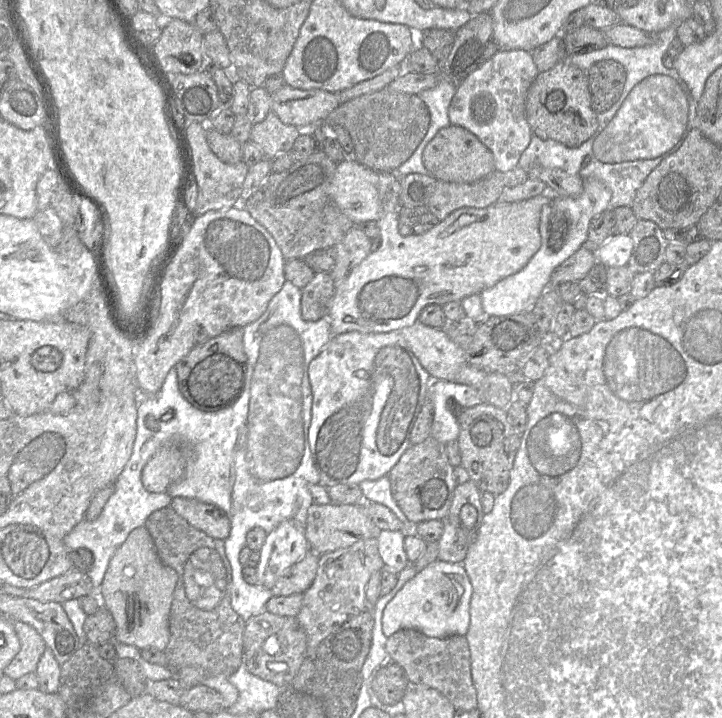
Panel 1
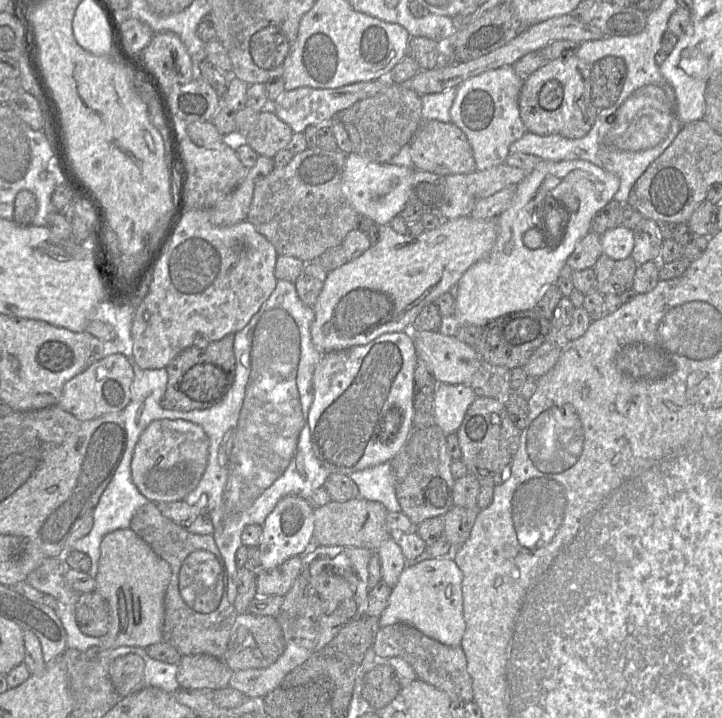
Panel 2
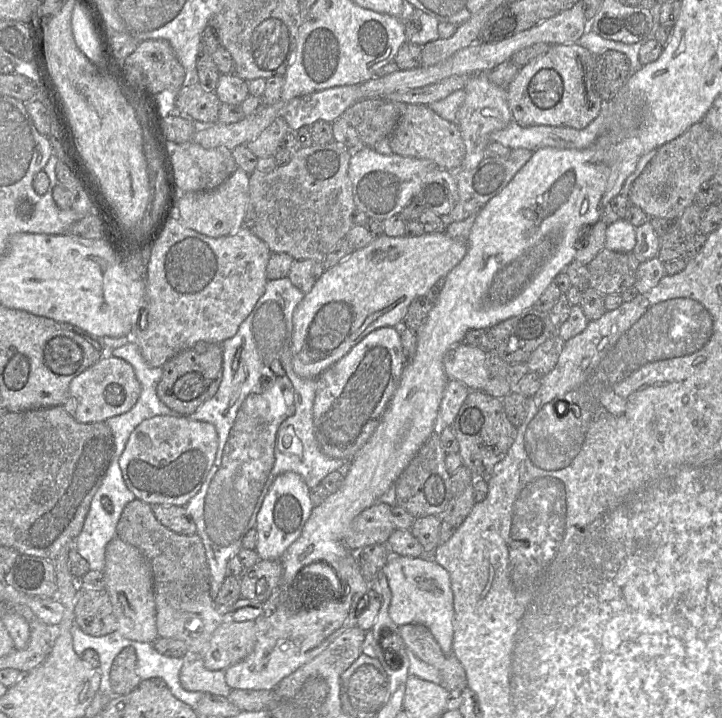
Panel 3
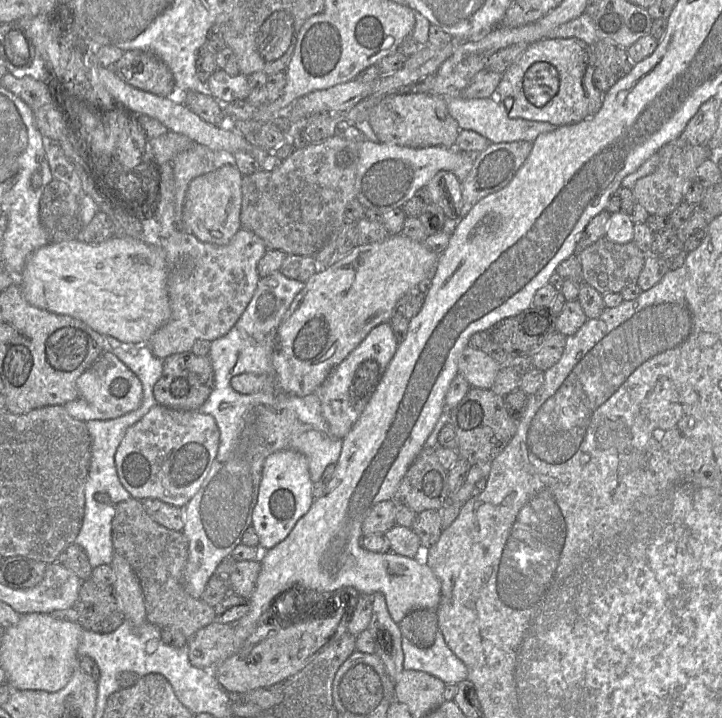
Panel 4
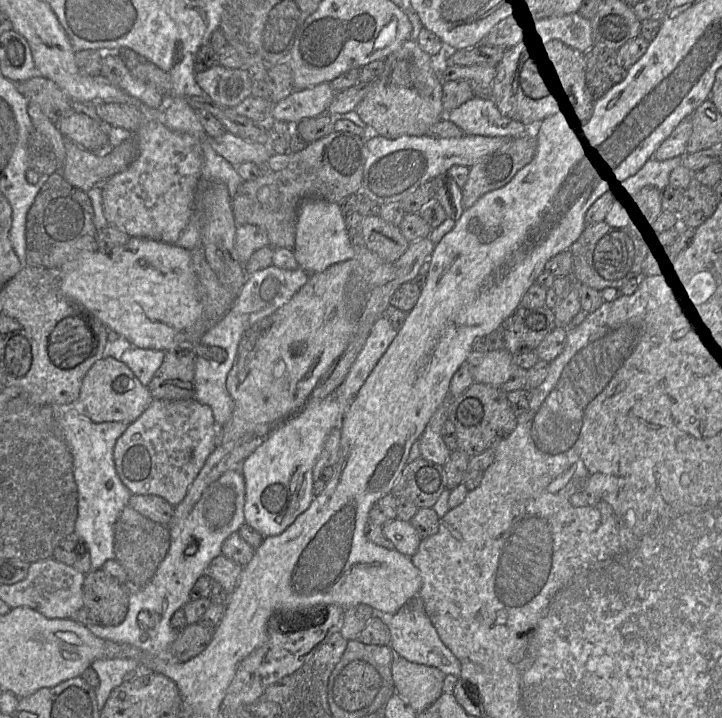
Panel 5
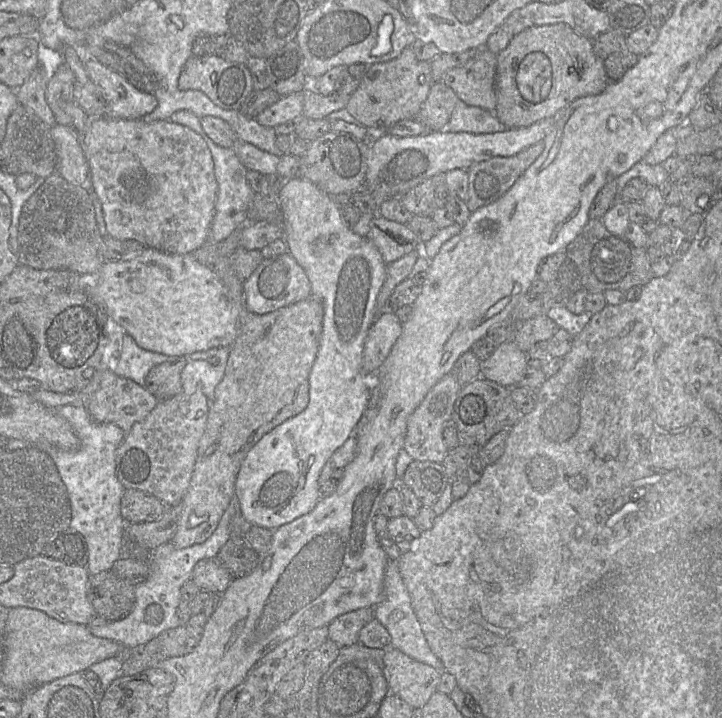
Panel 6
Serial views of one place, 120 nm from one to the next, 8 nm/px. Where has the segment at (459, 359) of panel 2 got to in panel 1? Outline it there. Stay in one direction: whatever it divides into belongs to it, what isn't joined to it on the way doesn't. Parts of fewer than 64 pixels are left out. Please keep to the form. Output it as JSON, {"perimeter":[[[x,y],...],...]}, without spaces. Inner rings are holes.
{"perimeter":[[[416,322],[400,333],[432,380],[454,382],[460,370],[468,365],[465,350],[455,344],[444,329]]]}

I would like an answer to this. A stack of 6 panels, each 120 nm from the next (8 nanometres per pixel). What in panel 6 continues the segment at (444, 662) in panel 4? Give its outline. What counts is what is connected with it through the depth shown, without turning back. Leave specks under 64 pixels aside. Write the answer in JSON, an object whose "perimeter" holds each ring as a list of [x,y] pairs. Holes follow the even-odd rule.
{"perimeter":[[[389,561],[386,566],[383,585],[383,600],[374,607],[374,618],[379,620],[391,635],[391,646],[409,657],[432,666],[441,674],[445,673],[442,661],[431,650],[421,625],[412,607],[410,595],[398,570],[397,561]]]}

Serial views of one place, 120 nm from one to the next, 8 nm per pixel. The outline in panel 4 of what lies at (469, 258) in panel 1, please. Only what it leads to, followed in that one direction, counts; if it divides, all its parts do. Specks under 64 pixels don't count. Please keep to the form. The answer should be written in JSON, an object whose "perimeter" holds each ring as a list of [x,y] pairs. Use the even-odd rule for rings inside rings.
{"perimeter":[[[402,234],[389,236],[386,240],[368,245],[357,245],[347,255],[339,258],[335,263],[328,267],[321,267],[314,275],[312,275],[305,283],[304,288],[295,296],[289,309],[284,315],[276,335],[276,343],[272,356],[272,365],[274,375],[241,373],[231,378],[231,387],[241,394],[255,394],[259,392],[273,392],[275,390],[296,396],[307,396],[321,386],[331,371],[340,364],[369,334],[369,332],[377,325],[389,322],[391,316],[396,311],[398,300],[409,290],[417,287],[417,285],[427,277],[433,266],[437,267],[439,255],[429,251],[422,242],[414,241]]]}

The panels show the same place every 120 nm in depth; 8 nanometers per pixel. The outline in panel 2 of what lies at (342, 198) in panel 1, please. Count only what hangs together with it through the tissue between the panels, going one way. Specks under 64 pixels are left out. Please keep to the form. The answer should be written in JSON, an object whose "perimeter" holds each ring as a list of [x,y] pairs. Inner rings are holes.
{"perimeter":[[[357,153],[347,154],[342,177],[342,190],[358,214],[368,216],[378,225],[389,224],[408,203],[415,168],[393,163],[371,162]]]}

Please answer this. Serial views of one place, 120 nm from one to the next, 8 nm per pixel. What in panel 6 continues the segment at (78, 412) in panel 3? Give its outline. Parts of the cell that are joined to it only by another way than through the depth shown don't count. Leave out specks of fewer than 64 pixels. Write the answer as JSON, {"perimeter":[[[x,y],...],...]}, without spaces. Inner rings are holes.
{"perimeter":[[[105,368],[101,375],[99,387],[86,398],[85,404],[94,421],[116,424],[127,433],[135,423],[146,418],[158,401],[144,386],[129,378],[115,374],[111,369]]]}

